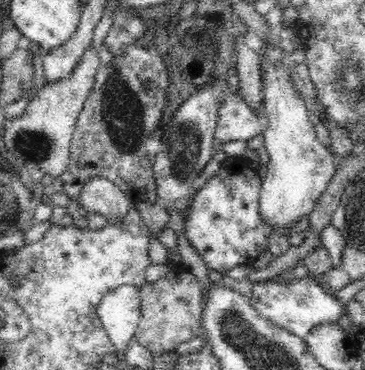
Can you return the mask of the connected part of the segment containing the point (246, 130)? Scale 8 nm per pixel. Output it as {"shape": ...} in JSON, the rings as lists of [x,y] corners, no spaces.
{"shape":[[[228,89],[220,98],[219,120],[215,131],[216,140],[221,143],[249,141],[257,135],[264,134],[268,126],[264,102],[261,112],[254,113],[239,90],[238,95],[233,95]]]}

